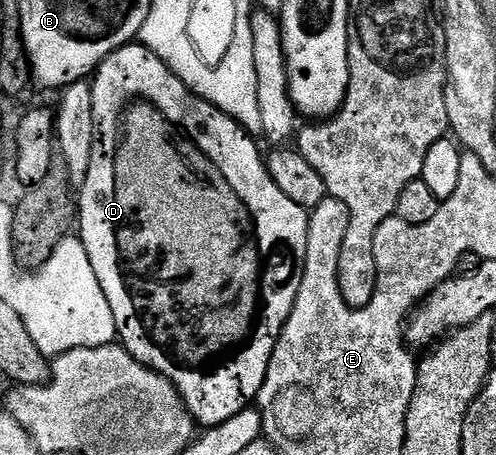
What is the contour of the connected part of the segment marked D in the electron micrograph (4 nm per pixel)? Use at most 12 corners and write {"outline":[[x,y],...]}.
{"outline":[[140,41],[79,238],[202,428],[256,400],[310,212]]}

